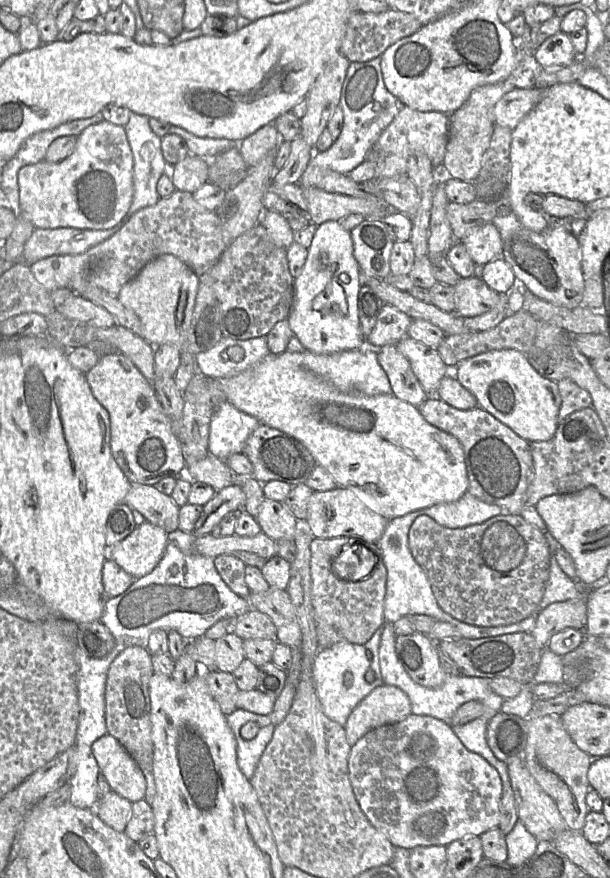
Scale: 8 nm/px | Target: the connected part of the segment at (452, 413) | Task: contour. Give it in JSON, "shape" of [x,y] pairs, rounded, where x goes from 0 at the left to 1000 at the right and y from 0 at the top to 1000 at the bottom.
{"shape":[[[703,451],[684,465],[702,482],[743,495],[756,505],[761,513],[767,560],[792,572],[821,577],[823,587],[851,585],[861,576],[862,559],[875,543],[869,503],[856,500],[785,462],[772,467],[752,467],[716,451]]]}

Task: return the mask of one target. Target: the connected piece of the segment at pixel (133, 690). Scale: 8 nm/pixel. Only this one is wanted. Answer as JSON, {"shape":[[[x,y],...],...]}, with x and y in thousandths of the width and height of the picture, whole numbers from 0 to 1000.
{"shape":[[[238,737],[205,738],[180,756],[172,781],[172,821],[175,836],[184,837],[213,859],[239,888],[236,910],[249,916],[256,904],[251,882],[252,849],[248,841],[248,800],[244,774],[252,768],[248,745]]]}

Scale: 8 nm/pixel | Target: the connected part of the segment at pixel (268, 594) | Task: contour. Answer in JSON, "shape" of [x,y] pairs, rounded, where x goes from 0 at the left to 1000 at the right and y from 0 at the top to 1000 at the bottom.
{"shape":[[[443,669],[433,675],[410,675],[407,683],[411,691],[443,703],[454,716],[452,729],[474,737],[490,737],[495,735],[495,720],[482,690],[477,686],[470,672],[461,672]]]}

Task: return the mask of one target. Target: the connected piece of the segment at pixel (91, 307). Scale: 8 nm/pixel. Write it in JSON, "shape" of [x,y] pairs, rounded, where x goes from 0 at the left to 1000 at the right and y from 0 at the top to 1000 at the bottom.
{"shape":[[[120,335],[93,353],[107,361],[162,372],[177,374],[190,370],[187,361],[169,350]]]}

